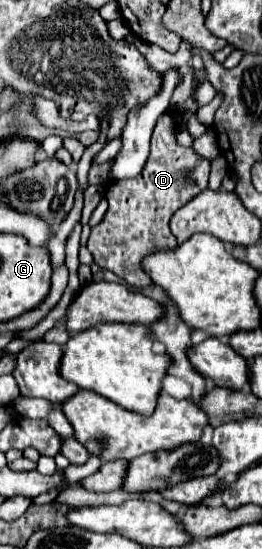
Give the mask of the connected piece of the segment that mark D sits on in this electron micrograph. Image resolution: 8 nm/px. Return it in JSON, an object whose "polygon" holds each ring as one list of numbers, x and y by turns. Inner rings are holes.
{"polygon":[[164,112,154,128,150,156,136,178,128,180,108,180,106,200,108,210,100,224,92,228,88,238,88,250,100,268,112,270,128,286,150,286,150,276,140,268,142,254,156,250,160,246,174,248,176,236,170,232,172,214,190,202,196,194,208,188,210,162,194,152,194,148,184,148,176,142,176,112]]}

